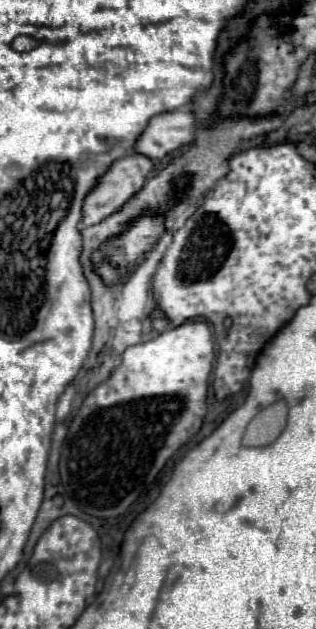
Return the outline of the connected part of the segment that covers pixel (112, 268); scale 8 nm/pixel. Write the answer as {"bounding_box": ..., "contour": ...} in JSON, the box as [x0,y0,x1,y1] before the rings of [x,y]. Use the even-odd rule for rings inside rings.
{"bounding_box":[90,214,166,286],"contour":[[[142,214],[128,222],[128,228],[116,236],[110,236],[104,244],[100,244],[98,250],[92,252],[90,262],[94,266],[94,272],[102,278],[104,286],[114,286],[126,278],[126,274],[134,272],[148,256],[148,252],[158,244],[158,238],[166,234],[166,214]]]}

